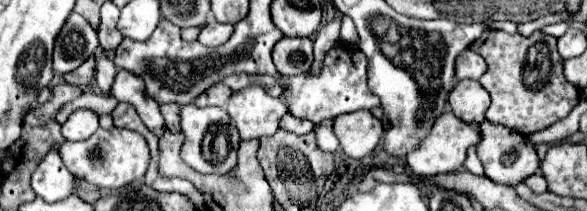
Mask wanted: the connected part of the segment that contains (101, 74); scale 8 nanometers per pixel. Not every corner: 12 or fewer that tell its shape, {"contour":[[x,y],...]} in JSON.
{"contour":[[98,46],[96,60],[96,82],[102,92],[110,92],[116,66]]}

